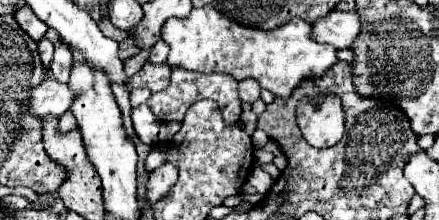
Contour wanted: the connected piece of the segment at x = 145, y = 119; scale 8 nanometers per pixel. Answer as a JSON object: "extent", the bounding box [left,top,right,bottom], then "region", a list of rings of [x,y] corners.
{"extent":[131,104,161,146],"region":[[[141,104],[139,108],[135,108],[131,112],[131,118],[133,118],[133,126],[135,126],[135,132],[137,132],[139,140],[143,144],[149,144],[149,146],[155,144],[161,122],[153,116],[153,112],[147,108],[147,104]]]}

